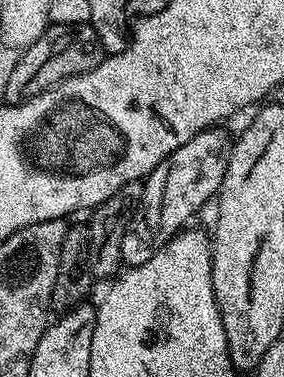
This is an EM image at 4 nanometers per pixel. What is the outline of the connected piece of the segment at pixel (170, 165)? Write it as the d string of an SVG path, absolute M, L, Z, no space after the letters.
M221 130L197 132L191 142L183 142L179 150L163 158L163 162L145 177L141 203L129 221L129 229L123 234L121 262L126 269L143 266L147 258L182 231L188 225L185 223L220 192L223 174L229 165L231 144L228 139L225 141L223 133L217 131Z

